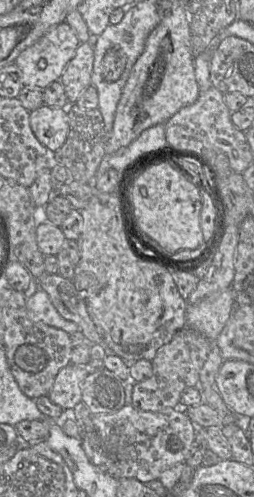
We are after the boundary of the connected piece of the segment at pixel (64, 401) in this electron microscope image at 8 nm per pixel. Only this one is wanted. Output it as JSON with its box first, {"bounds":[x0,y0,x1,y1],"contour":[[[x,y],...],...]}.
{"bounds":[48,363,88,410],"contour":[[[69,363],[57,374],[48,397],[64,410],[73,409],[82,401],[82,383],[88,375],[85,366]]]}

